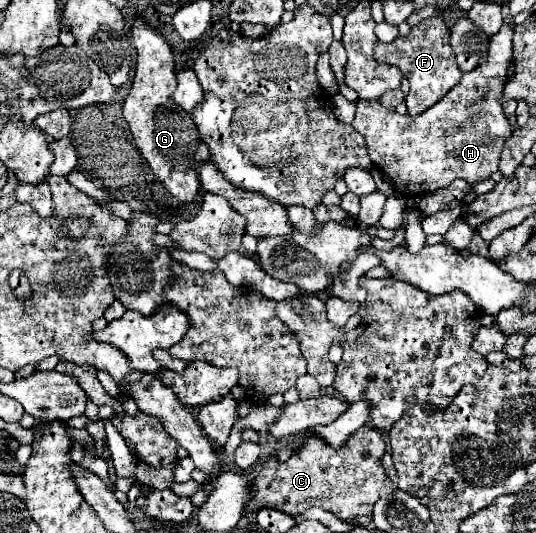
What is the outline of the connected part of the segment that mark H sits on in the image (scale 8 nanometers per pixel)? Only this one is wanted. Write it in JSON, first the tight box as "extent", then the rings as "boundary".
{"extent":[352,25,512,195],"boundary":[[[502,25],[490,39],[488,59],[484,59],[476,71],[466,73],[462,81],[424,115],[400,115],[380,101],[360,99],[356,103],[352,127],[366,137],[372,163],[394,181],[396,191],[404,195],[424,195],[450,185],[454,179],[468,183],[488,179],[498,169],[502,145],[508,135],[512,135],[500,103],[512,59],[512,33],[512,25]]]}

